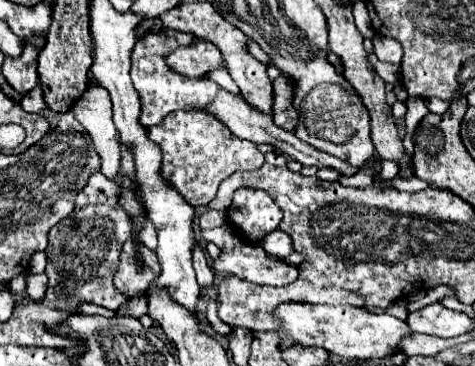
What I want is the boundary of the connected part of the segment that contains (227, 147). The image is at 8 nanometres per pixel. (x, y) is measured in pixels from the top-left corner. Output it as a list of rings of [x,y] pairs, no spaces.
[[[173,111],[161,125],[149,127],[149,139],[159,143],[163,151],[163,177],[187,199],[191,205],[207,205],[223,179],[235,171],[255,171],[265,163],[257,143],[235,137],[220,121],[207,113]]]

